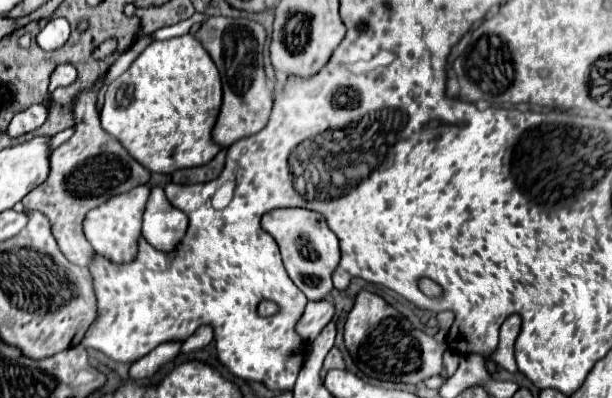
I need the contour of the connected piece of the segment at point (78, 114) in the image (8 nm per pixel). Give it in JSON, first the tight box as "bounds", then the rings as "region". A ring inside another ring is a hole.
{"bounds":[23,79,149,265],"region":[[[99,79],[91,91],[77,95],[75,103],[75,135],[57,147],[51,153],[51,173],[45,183],[35,187],[29,195],[23,197],[23,205],[27,209],[41,211],[47,215],[53,237],[61,247],[61,253],[75,265],[87,265],[93,255],[93,247],[87,243],[85,235],[81,233],[81,221],[85,213],[113,195],[125,193],[137,185],[145,185],[149,181],[149,171],[137,163],[127,149],[113,139],[109,133],[103,131],[99,125],[99,113],[95,111],[95,95],[103,79]]]}

